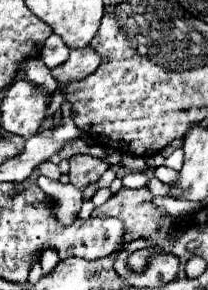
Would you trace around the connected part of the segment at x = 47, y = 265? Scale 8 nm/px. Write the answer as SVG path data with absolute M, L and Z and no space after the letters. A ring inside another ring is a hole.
M46 246L46 248L44 248L44 252L42 252L42 256L40 256L42 270L44 270L44 272L50 272L58 262L60 262L60 258L58 258L56 250L54 250L54 248L50 248L50 246Z

